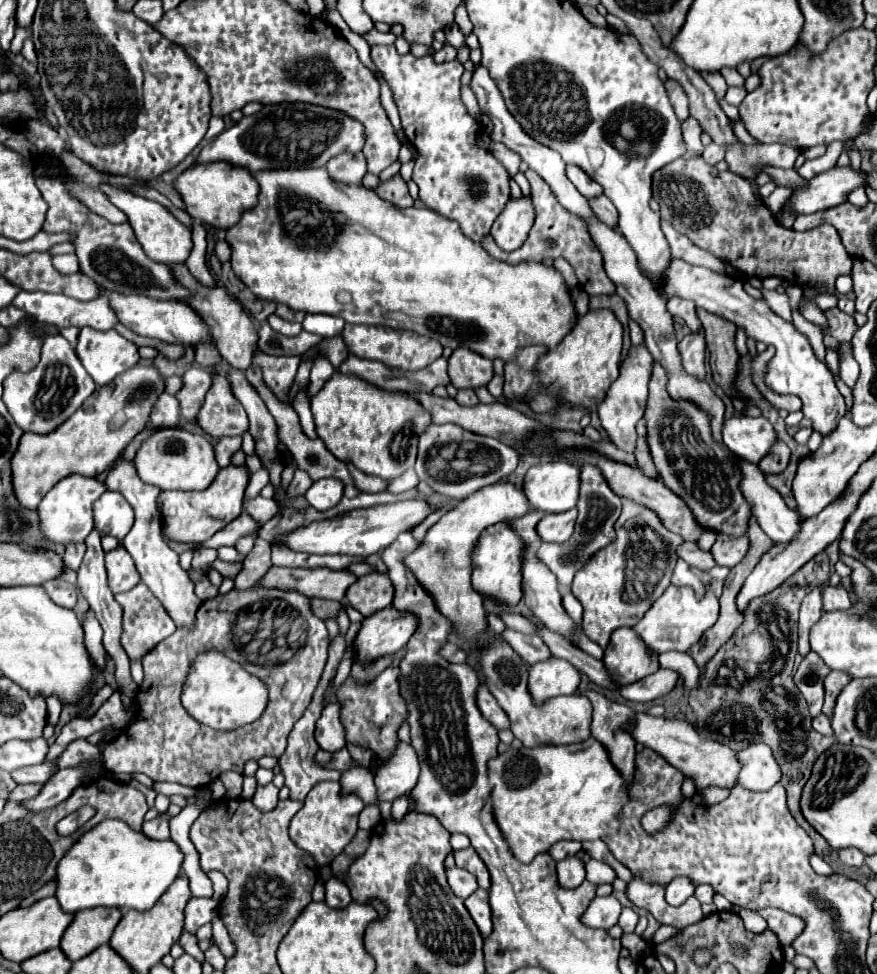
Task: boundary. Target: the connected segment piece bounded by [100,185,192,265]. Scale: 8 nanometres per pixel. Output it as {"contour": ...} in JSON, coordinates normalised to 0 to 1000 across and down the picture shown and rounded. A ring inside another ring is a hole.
{"contour":[[[114,190],[114,194],[125,202],[125,206],[137,217],[144,219],[146,229],[151,231],[151,235],[155,239],[155,245],[160,247],[164,258],[171,262],[171,266],[178,266],[180,270],[198,272],[198,270],[210,270],[217,264],[217,260],[219,260],[217,235],[210,229],[205,229],[192,213],[187,213],[180,206],[171,206],[171,204],[151,200],[148,196],[137,196],[137,194],[130,194],[123,190]]]}

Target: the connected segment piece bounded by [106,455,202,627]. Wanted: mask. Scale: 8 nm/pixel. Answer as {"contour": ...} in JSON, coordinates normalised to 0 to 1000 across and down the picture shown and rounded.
{"contour":[[[139,467],[130,473],[130,477],[123,482],[121,490],[121,502],[135,504],[141,508],[141,512],[148,516],[148,521],[155,527],[155,535],[148,543],[148,547],[141,551],[139,560],[141,564],[151,570],[155,578],[155,586],[160,590],[160,597],[178,611],[178,615],[185,619],[185,623],[192,627],[192,631],[198,636],[201,644],[219,644],[223,638],[223,627],[228,623],[228,615],[221,609],[221,599],[217,597],[214,586],[205,582],[205,572],[198,568],[192,557],[185,553],[185,535],[182,535],[182,525],[178,518],[182,500],[164,496],[155,488],[155,479],[151,471],[141,471]]]}

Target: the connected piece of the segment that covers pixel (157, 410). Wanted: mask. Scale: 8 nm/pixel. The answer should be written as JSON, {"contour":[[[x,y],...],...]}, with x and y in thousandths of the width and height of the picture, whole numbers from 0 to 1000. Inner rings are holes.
{"contour":[[[185,403],[182,410],[178,410],[171,426],[171,436],[176,438],[198,438],[205,434],[205,422],[201,408]]]}

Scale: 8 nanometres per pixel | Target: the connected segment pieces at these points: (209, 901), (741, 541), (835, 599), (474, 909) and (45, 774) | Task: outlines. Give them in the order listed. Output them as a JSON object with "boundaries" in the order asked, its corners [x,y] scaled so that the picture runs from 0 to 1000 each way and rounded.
{"boundaries":[[[[217,921],[212,933],[212,954],[217,958],[223,958],[223,954],[244,941],[249,941],[249,925],[242,921]]],[[[848,547],[844,551],[819,549],[816,557],[812,560],[812,568],[814,568],[814,574],[816,574],[819,580],[837,582],[848,574],[848,570],[853,566],[853,560],[855,560],[853,547]]],[[[942,601],[940,605],[940,627],[953,627],[953,625],[967,625],[969,619],[969,609],[962,603],[946,603]]],[[[545,913],[540,919],[529,923],[529,929],[534,931],[538,944],[543,946],[547,958],[554,962],[561,956],[561,944],[559,944],[559,929],[556,929],[556,917],[552,913]]],[[[59,779],[59,781],[50,781],[46,785],[39,785],[39,787],[21,790],[14,794],[14,798],[18,804],[52,804],[64,792],[66,792],[64,779]]]]}

